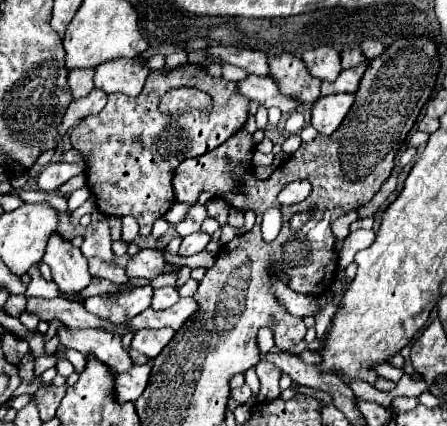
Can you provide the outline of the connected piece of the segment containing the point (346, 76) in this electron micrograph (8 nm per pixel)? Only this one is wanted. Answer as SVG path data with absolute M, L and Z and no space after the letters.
M366 61L366 63L362 63L360 67L354 67L354 69L342 71L334 83L324 81L324 83L322 83L322 95L356 93L356 91L358 91L358 87L360 87L360 79L362 79L362 75L364 75L364 71L366 71L366 69L368 69L368 61Z

